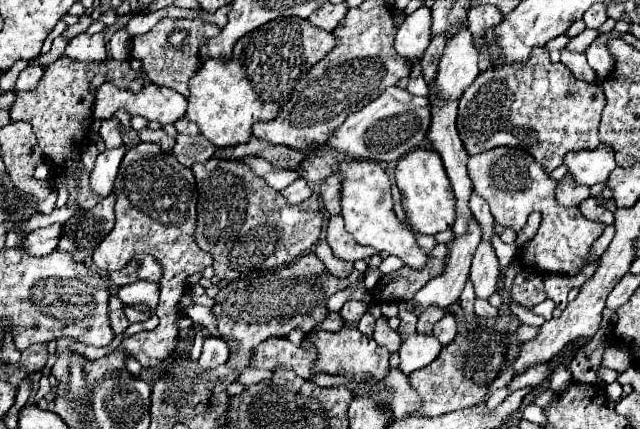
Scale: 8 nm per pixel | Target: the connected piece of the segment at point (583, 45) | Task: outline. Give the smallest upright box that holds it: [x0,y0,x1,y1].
[567,29,599,53]

